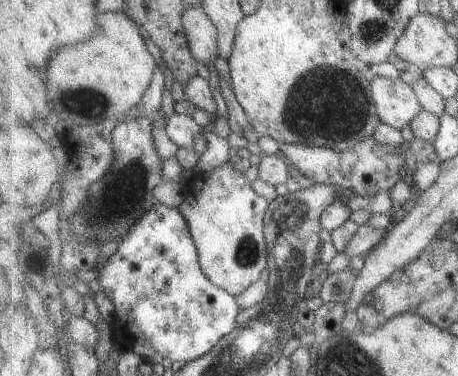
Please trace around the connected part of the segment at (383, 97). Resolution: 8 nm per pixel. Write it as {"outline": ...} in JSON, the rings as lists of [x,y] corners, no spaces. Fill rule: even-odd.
{"outline":[[[378,77],[372,89],[383,123],[400,131],[411,127],[425,109],[415,86],[402,79]]]}

